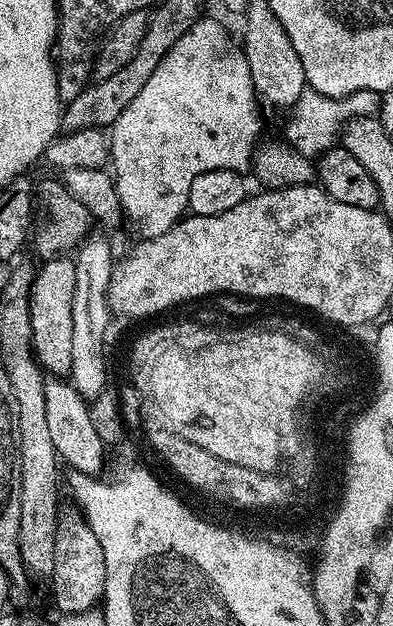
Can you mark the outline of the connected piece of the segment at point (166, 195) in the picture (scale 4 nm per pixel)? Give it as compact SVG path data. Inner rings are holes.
M199 18L165 53L165 57L161 57L161 63L157 65L157 69L153 69L153 77L149 77L149 81L145 81L141 93L137 93L137 97L133 97L133 101L129 101L129 106L121 112L121 117L117 117L117 121L112 123L109 128L109 163L113 168L117 197L120 205L123 206L126 222L128 224L131 222L140 231L140 236L143 239L153 239L161 233L165 233L173 224L188 214L191 190L195 182L201 177L201 173L209 173L210 171L247 173L252 170L252 156L257 147L255 138L259 135L259 107L261 108L261 103L255 93L253 77L249 73L249 61L243 55L242 46L235 44L234 47L231 44L226 29L217 20L207 18Z

